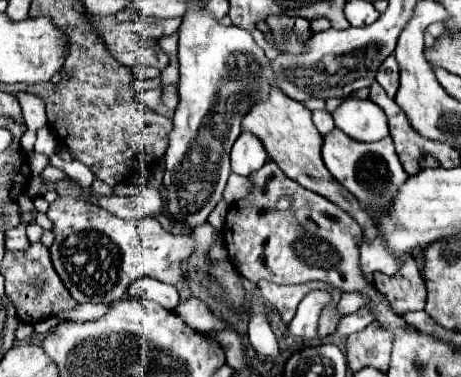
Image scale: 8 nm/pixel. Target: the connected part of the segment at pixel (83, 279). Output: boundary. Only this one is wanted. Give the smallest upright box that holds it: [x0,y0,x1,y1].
[47,196,213,304]

